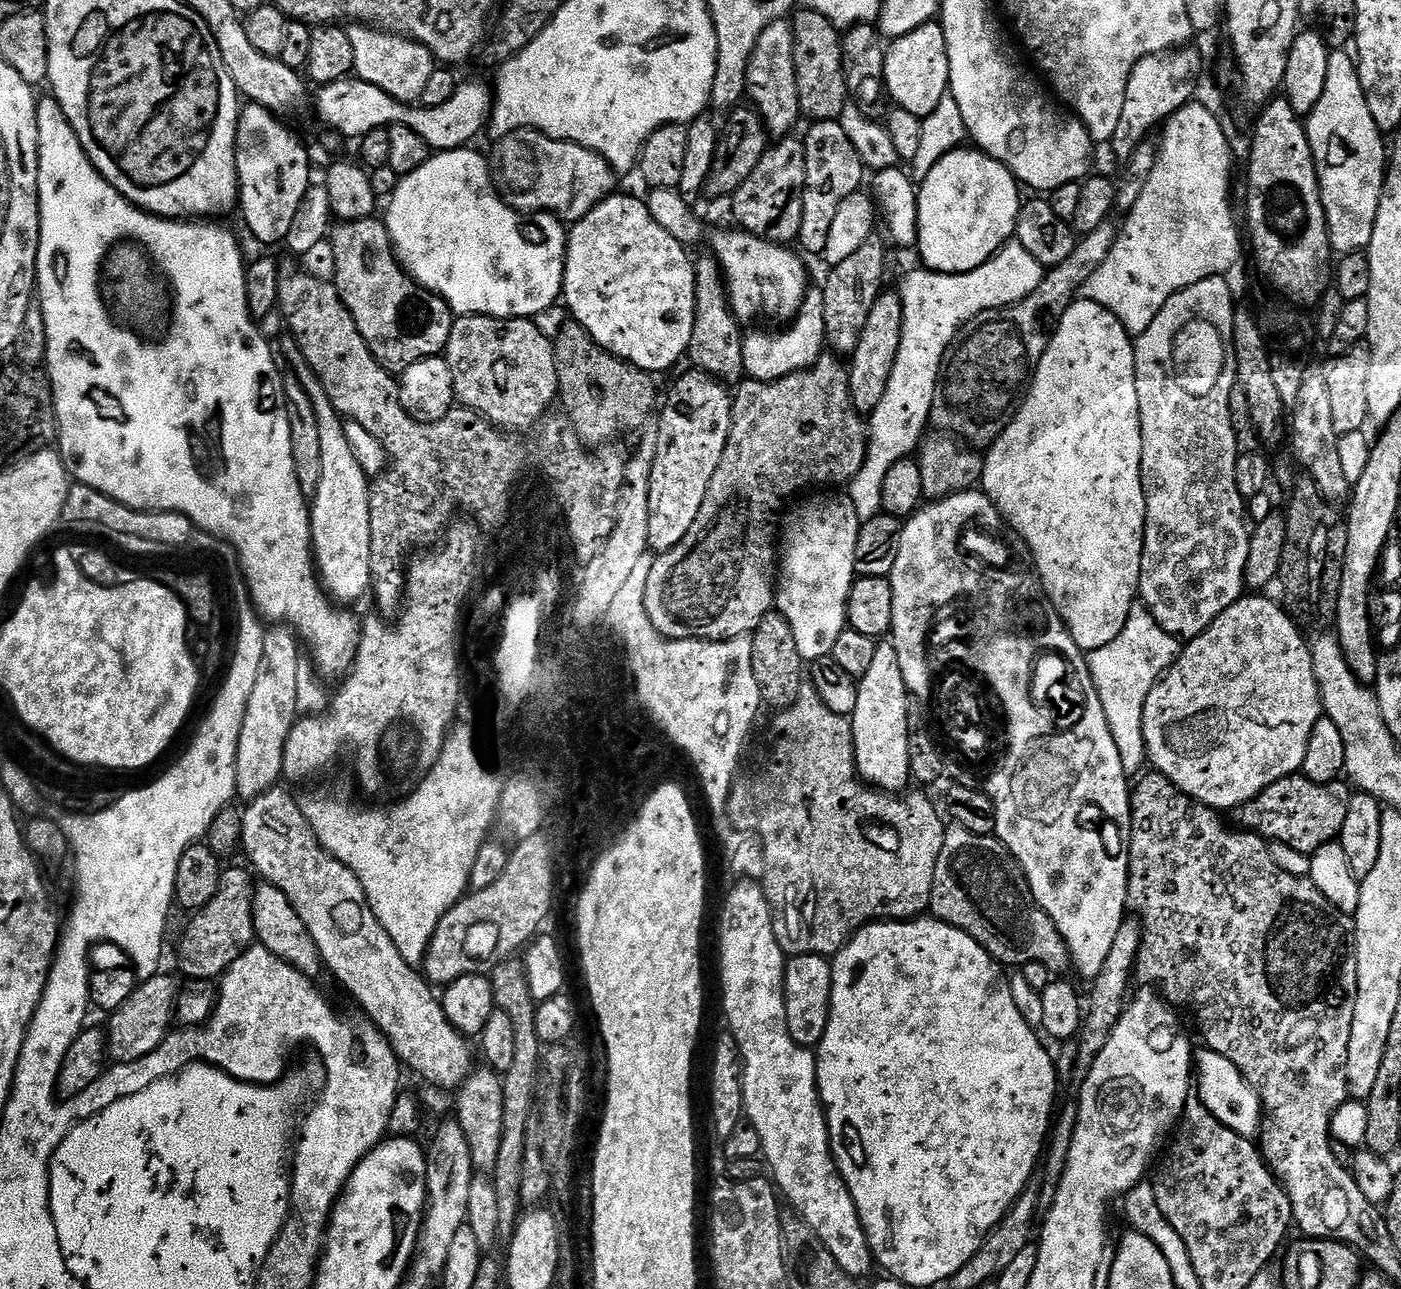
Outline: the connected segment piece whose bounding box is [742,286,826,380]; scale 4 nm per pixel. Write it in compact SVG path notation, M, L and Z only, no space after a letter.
M812 286L804 295L795 320L787 325L785 332L752 332L742 342L744 375L749 380L781 380L795 372L814 366L826 352L825 315L822 314L822 291Z

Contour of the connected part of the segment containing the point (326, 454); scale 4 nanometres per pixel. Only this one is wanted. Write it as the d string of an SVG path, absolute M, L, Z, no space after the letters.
M291 338L285 340L284 356L292 363L291 371L300 379L306 394L310 394L310 402L314 402L314 414L318 414L318 431L322 438L322 482L318 482L318 490L310 500L312 550L318 579L333 601L348 606L351 600L367 597L372 584L368 501L370 478L362 470L362 466L358 466L358 458L354 458L354 450L346 439L345 421L330 402L330 398L326 398L322 382L309 368L296 341Z

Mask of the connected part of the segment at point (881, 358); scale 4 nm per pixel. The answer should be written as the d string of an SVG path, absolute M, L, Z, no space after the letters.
M881 291L874 306L870 306L870 318L866 318L866 326L862 326L862 338L858 338L858 346L850 353L850 363L847 365L850 398L862 414L871 414L878 402L882 402L882 394L886 392L897 346L900 344L901 324L902 302L899 291Z

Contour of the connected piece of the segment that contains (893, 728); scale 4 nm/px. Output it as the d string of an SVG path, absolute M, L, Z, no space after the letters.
M891 642L877 643L870 670L855 685L850 719L856 771L865 784L881 792L900 794L910 784L909 699L896 647Z

